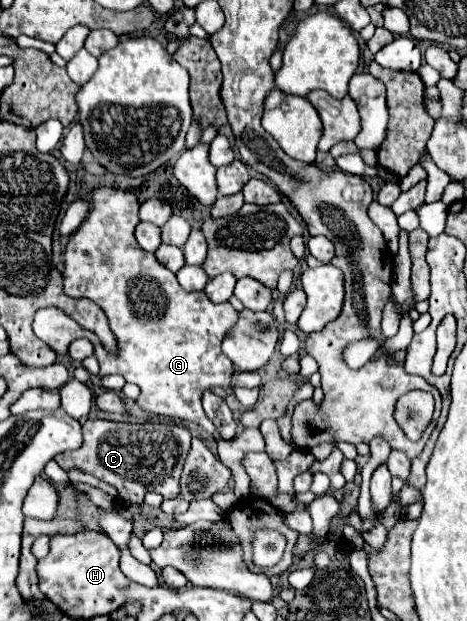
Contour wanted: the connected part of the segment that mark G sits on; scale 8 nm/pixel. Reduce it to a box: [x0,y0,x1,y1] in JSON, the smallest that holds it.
[32,186,264,498]

